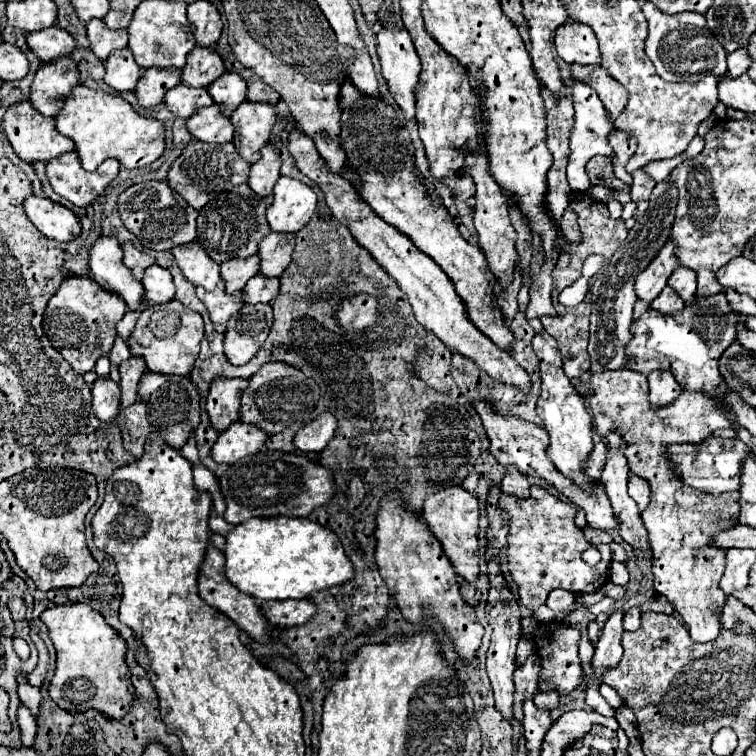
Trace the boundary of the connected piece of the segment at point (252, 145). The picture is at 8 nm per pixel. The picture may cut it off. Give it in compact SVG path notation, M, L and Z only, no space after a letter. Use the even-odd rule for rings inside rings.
M243 101L231 113L229 119L237 129L237 143L233 137L233 145L237 145L239 155L247 163L255 163L261 157L259 149L267 145L271 137L271 129L275 123L275 107L269 103Z

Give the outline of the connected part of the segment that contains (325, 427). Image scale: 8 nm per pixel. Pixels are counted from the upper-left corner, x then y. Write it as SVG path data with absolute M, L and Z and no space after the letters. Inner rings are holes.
M321 413L315 421L307 423L295 433L295 447L301 451L323 451L323 447L333 439L337 421L331 413Z

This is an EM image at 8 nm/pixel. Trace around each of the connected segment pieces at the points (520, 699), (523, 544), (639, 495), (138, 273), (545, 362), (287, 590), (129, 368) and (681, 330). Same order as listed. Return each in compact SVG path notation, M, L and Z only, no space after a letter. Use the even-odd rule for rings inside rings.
M529 655L527 663L523 667L515 669L513 681L515 681L515 705L513 713L517 721L523 721L523 703L527 699L533 699L537 693L537 675L539 675L539 657Z
M531 487L531 495L527 499L501 495L497 507L509 515L507 565L517 585L521 605L535 611L545 605L547 595L553 589L565 589L571 593L591 593L601 589L609 581L609 545L597 547L601 551L601 561L595 567L587 565L581 559L581 553L591 547L591 543L583 537L583 531L573 521L577 515L577 507L573 503L565 503L559 497L553 497L541 487Z
M629 475L629 495L635 499L635 503L639 505L639 511L645 511L647 505L649 505L649 483L639 477L639 475Z
M131 241L123 243L121 247L123 247L123 265L127 265L127 267L131 269L131 273L135 275L135 279L139 279L139 281L141 281L141 277L143 277L145 269L147 269L147 267L151 267L151 265L155 263L155 259L153 259L151 255L147 255L147 253L143 253L143 251L135 249Z
M539 331L533 337L533 351L535 351L535 355L539 359L539 367L541 367L541 395L539 395L539 401L537 401L537 415L543 421L545 431L551 437L551 445L547 449L549 459L555 463L555 467L563 475L567 475L569 479L579 483L579 487L583 487L583 491L593 493L595 487L589 485L589 477L583 471L583 465L589 457L589 447L593 447L591 413L587 411L583 397L575 391L575 387L571 385L569 377L563 371L557 341L551 335L547 335L545 331Z
M301 517L247 519L227 533L225 577L239 591L255 599L305 599L315 591L339 585L353 577L339 537Z
M129 357L127 361L123 361L119 365L119 373L121 373L121 407L129 407L131 403L135 403L137 399L137 383L141 379L141 375L147 371L145 367L145 359L143 357Z
M725 289L707 299L699 297L699 315L693 315L691 307L685 307L675 315L661 315L659 311L647 309L645 315L631 325L633 339L625 347L627 369L643 375L649 375L655 369L671 371L683 391L701 391L725 405L723 393L717 393L717 387L723 385L717 361L735 341L737 321L737 313L727 303Z

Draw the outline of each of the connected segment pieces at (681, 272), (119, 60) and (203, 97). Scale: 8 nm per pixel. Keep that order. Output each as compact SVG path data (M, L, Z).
M677 267L671 273L671 277L669 277L667 283L681 295L681 299L685 303L689 303L693 299L695 291L697 291L697 275L695 275L695 271L685 269L685 267Z
M129 49L113 51L105 61L105 83L115 91L133 91L139 77L141 69Z
M183 83L169 89L165 93L165 105L167 109L181 119L189 119L197 109L211 105L213 99L207 95L207 89L193 89Z

